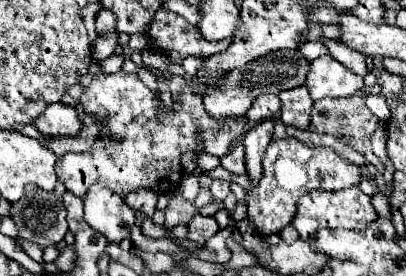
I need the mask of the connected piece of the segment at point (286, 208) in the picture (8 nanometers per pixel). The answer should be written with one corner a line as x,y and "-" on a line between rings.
296,139
272,141
262,159
264,173
258,183
248,193
248,221
264,236
280,233
294,219
296,201
316,189
338,191
350,185
360,185
360,167
344,161
332,149
308,147

